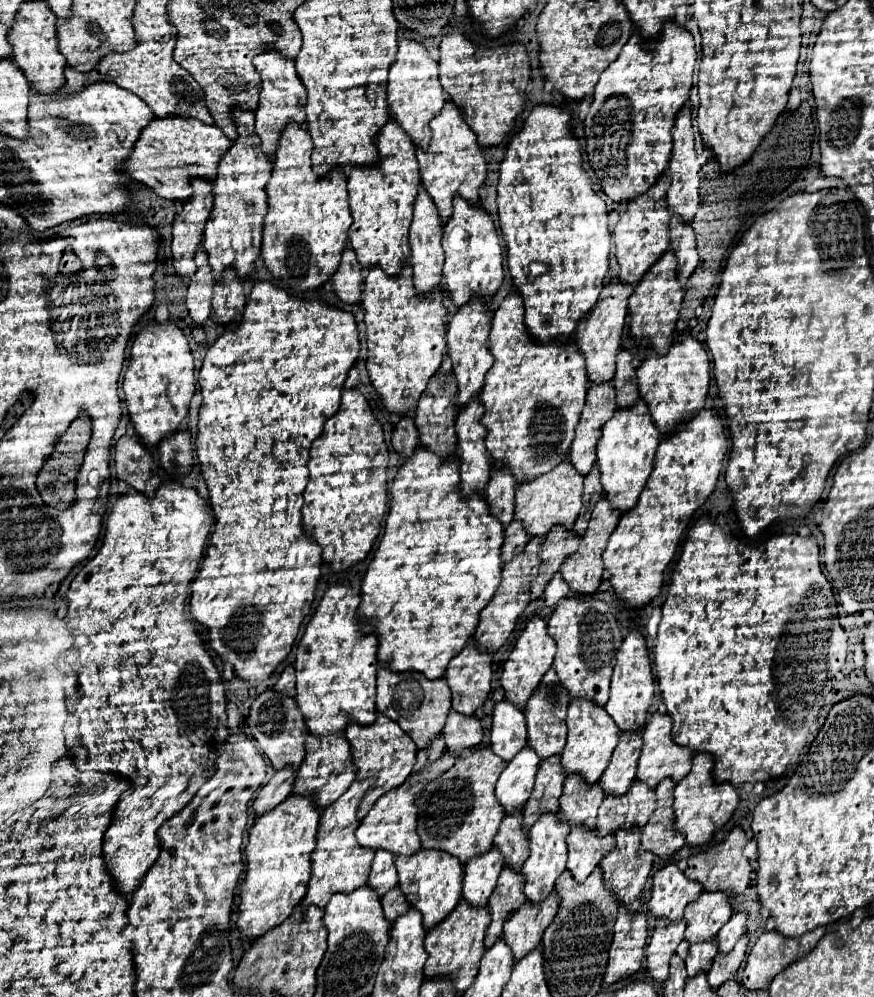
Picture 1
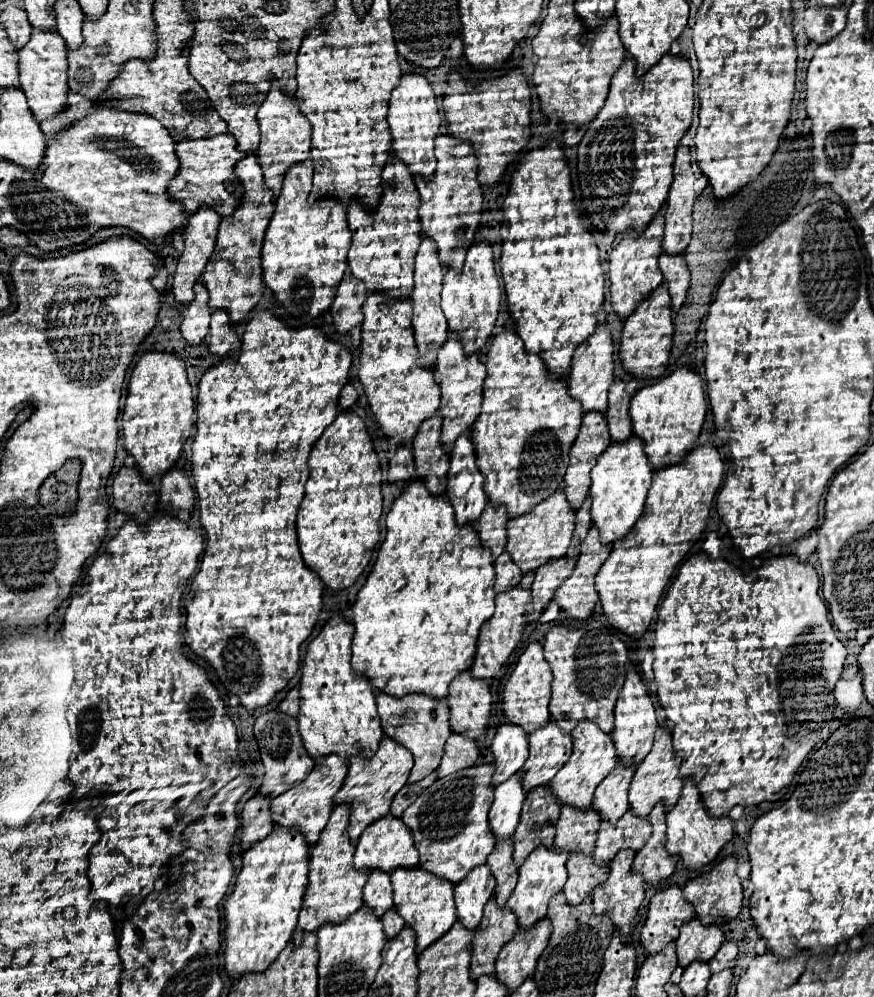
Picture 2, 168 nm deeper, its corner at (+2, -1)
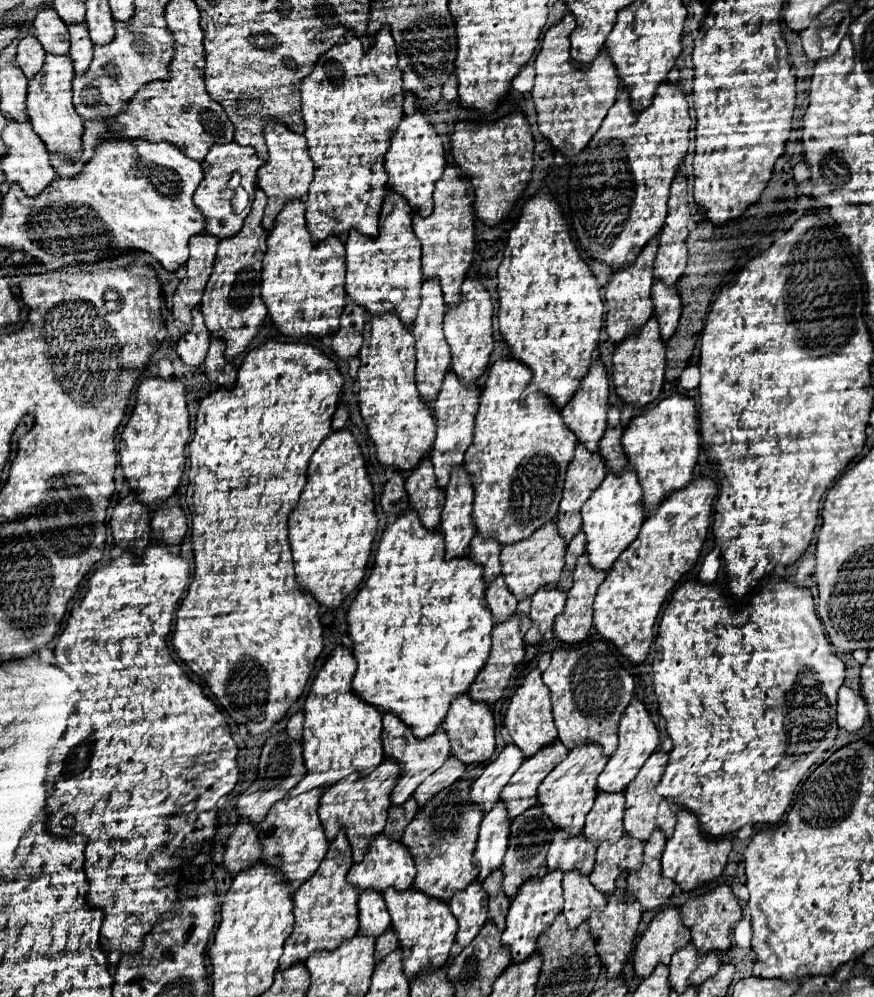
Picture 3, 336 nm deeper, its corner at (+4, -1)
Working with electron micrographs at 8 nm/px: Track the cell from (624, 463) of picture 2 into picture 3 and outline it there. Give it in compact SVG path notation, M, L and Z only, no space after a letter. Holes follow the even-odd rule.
M631 465L623 467L623 471L609 471L603 483L591 493L591 497L581 507L583 515L583 531L587 535L587 553L593 567L609 571L621 551L625 551L639 535L639 529L645 519L643 505L643 487L635 475Z

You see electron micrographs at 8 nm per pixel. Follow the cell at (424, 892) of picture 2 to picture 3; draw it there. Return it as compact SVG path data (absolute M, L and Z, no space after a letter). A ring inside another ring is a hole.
M415 887L407 891L387 889L383 891L383 897L391 915L391 927L397 931L399 945L403 947L405 975L413 979L415 973L421 973L429 965L441 967L449 959L449 951L457 935L457 919L453 917L449 905L427 893L419 893Z

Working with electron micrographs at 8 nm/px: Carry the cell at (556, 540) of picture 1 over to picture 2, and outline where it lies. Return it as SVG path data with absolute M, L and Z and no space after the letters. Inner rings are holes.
M555 559L553 563L545 563L545 567L539 567L535 573L535 583L531 587L531 603L535 613L531 615L533 619L537 619L547 605L551 603L557 587L571 577L575 567L573 559Z

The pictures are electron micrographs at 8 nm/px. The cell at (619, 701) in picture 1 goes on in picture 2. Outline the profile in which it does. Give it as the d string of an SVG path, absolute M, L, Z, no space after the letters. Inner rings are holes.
M629 671L625 687L621 689L621 695L619 695L617 705L615 705L615 731L611 733L619 761L627 767L637 767L651 751L657 727L659 727L659 723L657 723L655 707L651 703L647 687L635 671Z

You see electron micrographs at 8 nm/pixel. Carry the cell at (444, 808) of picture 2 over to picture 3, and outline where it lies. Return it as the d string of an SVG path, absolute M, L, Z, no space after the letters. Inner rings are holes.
M459 779L451 787L439 791L417 811L401 835L403 845L409 847L417 865L413 887L443 901L449 901L455 891L465 889L479 875L479 867L473 865L473 853L483 809L469 801L471 783L473 779Z

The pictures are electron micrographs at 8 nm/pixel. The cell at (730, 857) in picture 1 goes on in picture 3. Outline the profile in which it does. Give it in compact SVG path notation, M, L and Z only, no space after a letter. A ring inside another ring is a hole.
M721 883L715 889L705 891L699 897L693 897L687 903L683 903L681 917L683 917L683 923L691 929L691 941L695 943L699 953L707 953L715 949L725 951L731 947L731 929L741 919L741 905L733 895L731 887L727 883Z

